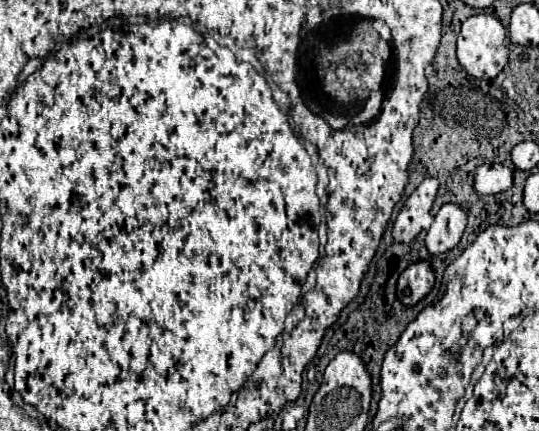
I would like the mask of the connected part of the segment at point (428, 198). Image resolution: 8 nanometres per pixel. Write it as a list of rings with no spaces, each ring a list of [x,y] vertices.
[[[425,178],[415,188],[415,192],[405,200],[391,230],[395,242],[407,244],[417,238],[417,234],[425,226],[425,220],[429,220],[429,212],[431,212],[437,188],[439,188],[437,178]]]

